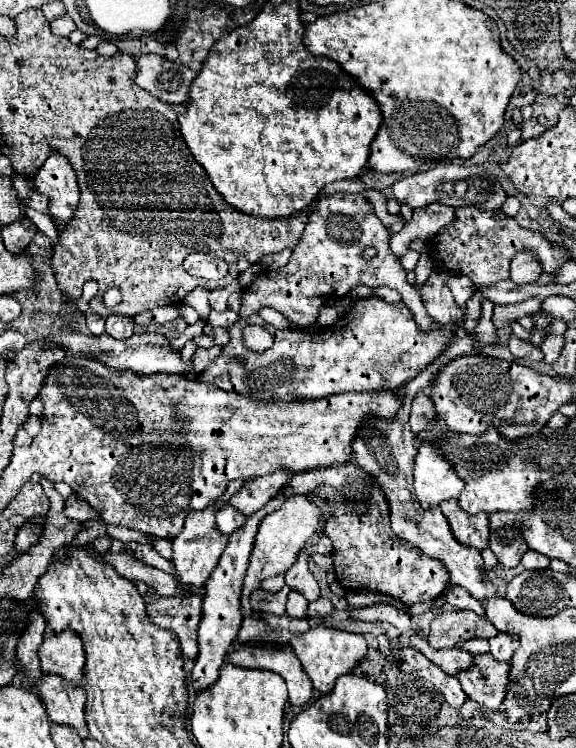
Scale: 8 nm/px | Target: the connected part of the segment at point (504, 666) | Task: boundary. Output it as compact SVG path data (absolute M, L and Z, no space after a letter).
M475 655L475 667L457 679L471 701L497 711L509 685L507 673L509 663L499 663L491 655Z

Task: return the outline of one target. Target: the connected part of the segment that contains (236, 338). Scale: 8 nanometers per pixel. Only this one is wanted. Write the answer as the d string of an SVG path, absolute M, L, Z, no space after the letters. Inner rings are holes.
M373 297L359 299L341 319L315 335L275 329L265 325L259 315L249 315L227 329L231 337L229 343L223 347L221 355L197 375L197 381L221 385L225 391L235 391L255 401L285 403L323 399L347 391L397 389L447 349L453 329L455 325L437 325L437 329L423 333L403 303L391 305ZM253 323L263 325L275 339L273 347L265 353L253 353L243 347L241 329Z

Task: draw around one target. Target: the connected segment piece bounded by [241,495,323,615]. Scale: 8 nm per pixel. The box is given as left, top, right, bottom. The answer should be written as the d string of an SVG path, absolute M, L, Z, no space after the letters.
M293 495L293 497L285 499L279 511L269 513L261 521L257 537L255 537L253 551L251 551L251 561L249 561L249 567L247 567L243 591L241 591L241 611L245 615L251 613L251 605L249 605L251 591L255 591L263 579L285 573L295 563L299 551L303 549L303 543L319 529L321 521L323 521L321 511L315 507L315 503L311 499L307 499L303 495Z

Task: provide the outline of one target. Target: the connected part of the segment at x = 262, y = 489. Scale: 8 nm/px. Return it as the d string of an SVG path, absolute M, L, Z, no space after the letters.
M285 469L273 475L257 477L253 481L247 481L243 489L229 499L229 503L243 515L253 515L261 507L265 507L287 481L289 481L289 473Z

